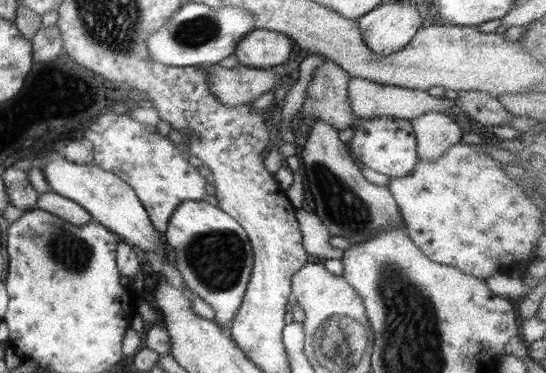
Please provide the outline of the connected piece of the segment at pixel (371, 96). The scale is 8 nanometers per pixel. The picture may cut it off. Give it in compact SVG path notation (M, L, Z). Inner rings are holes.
M352 77L348 80L347 93L350 111L356 115L358 120L388 116L410 121L412 118L422 116L423 113L436 110L442 112L453 106L452 100L432 97L427 91L382 85L358 77Z

